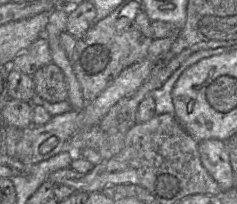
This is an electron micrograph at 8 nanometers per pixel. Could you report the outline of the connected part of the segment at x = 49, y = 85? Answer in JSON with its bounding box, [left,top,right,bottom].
[33,62,68,103]

